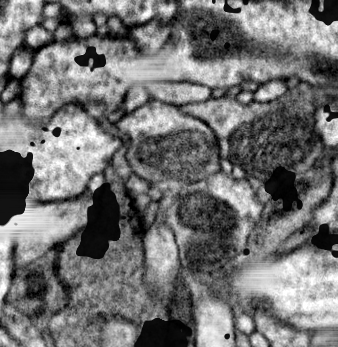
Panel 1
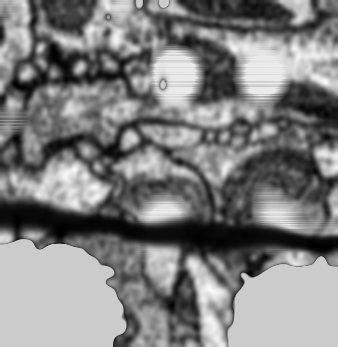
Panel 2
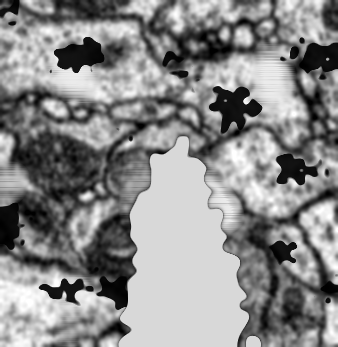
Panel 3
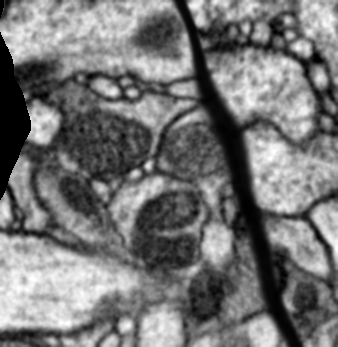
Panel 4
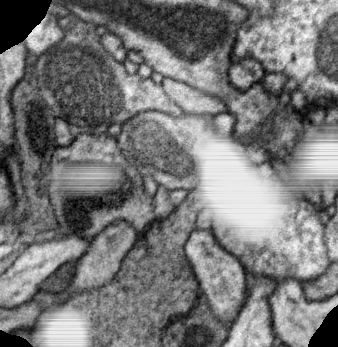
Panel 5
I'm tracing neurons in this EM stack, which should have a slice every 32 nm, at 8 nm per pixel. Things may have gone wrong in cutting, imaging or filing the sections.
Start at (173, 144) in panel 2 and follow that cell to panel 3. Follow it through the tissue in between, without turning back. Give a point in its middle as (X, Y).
(142, 112)

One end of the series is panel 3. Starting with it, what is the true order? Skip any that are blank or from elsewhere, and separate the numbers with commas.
3, 4, 1, 2, 5

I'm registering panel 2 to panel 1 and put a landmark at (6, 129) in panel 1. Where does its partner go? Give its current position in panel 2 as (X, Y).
(0, 185)

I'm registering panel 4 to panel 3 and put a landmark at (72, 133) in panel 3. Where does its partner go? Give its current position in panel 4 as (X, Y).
(122, 111)

